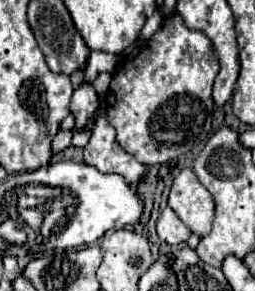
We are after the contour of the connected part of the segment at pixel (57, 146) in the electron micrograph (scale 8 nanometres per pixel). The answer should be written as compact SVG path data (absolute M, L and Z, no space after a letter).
M61 130L61 132L53 138L53 142L51 142L51 154L55 156L55 154L63 152L65 148L69 148L69 146L71 146L71 136L73 136L71 130L67 130L67 132Z

